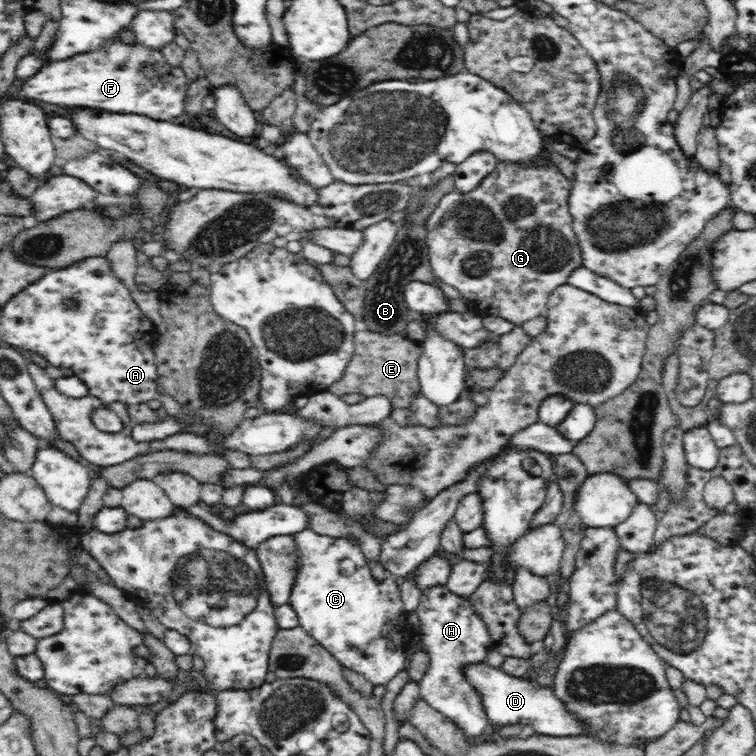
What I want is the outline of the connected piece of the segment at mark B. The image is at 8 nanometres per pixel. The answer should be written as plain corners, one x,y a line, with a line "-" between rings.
454,174
442,178
440,182
432,186
422,186
414,190
412,200
408,207
405,208
403,222
398,223
399,227
391,242
384,260
380,262
374,274
364,280
365,303
362,308
363,321
366,328
372,332
382,335
404,335
406,325
412,318
413,314
406,307
404,290
406,284
412,281
424,281
428,284
435,285
436,278
431,270
428,247
426,244
426,220
434,212
434,208
440,203
440,200
450,192
455,190

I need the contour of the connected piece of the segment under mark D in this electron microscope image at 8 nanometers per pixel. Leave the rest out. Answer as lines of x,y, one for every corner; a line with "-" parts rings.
485,662
467,664
464,675
468,683
480,693
491,729
508,724
521,724
533,726
538,734
553,737
584,734
580,722
574,720
574,716
564,708
562,701
556,698
550,688
535,686
533,681
510,676
502,669
494,668

